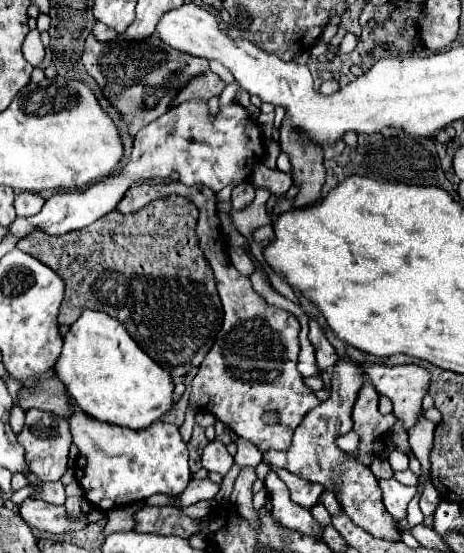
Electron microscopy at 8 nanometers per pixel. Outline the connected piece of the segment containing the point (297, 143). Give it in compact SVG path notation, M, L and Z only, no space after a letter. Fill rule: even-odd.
M289 115L283 119L279 129L281 149L289 155L293 165L293 179L301 185L295 207L305 207L315 203L321 197L321 187L325 181L323 167L323 147L313 147L313 143L305 143L293 127L289 127Z

